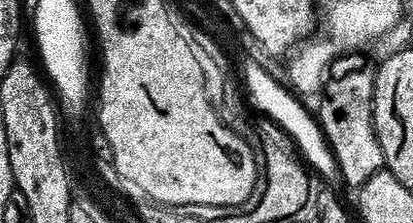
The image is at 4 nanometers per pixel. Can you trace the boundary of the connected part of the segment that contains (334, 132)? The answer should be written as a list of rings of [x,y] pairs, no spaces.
[[[372,68],[353,69],[342,77],[331,77],[323,85],[324,101],[319,110],[321,130],[337,160],[340,180],[354,187],[360,187],[380,169],[385,168],[383,147],[379,147],[379,139],[375,135],[373,126],[375,73]]]

